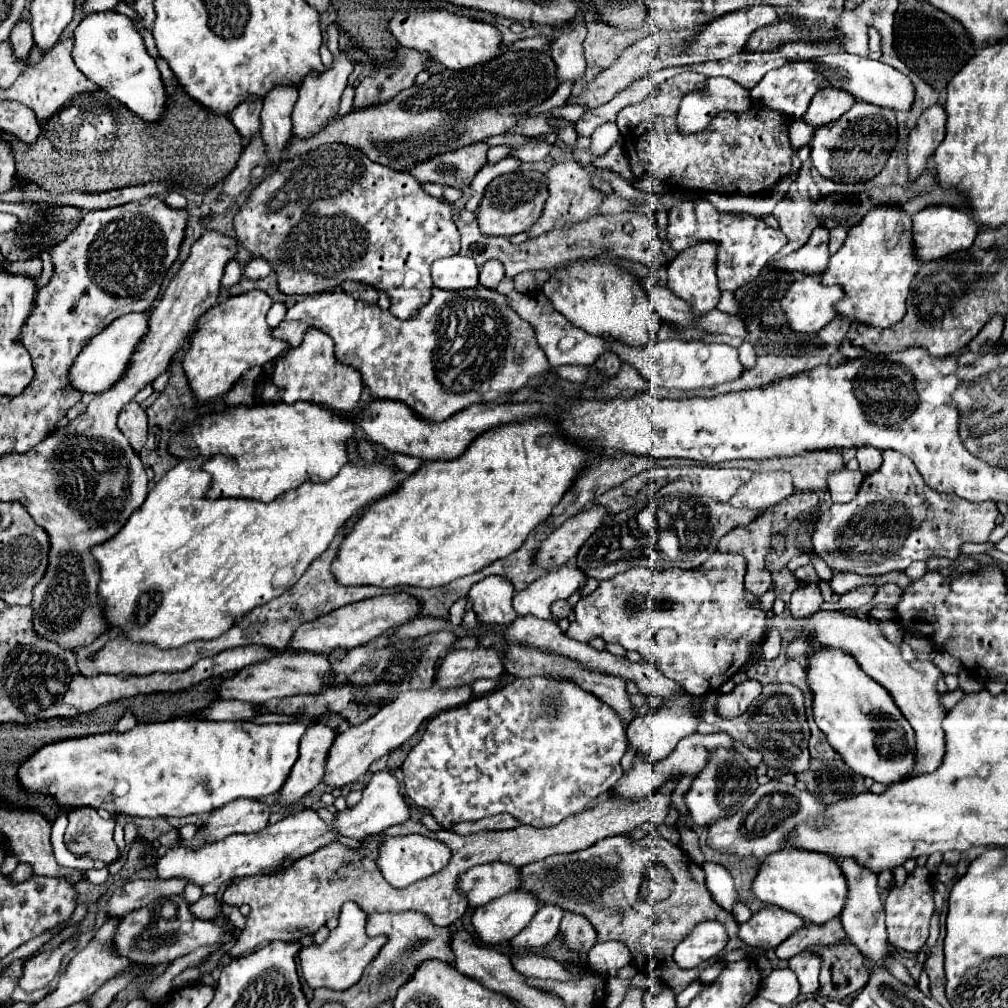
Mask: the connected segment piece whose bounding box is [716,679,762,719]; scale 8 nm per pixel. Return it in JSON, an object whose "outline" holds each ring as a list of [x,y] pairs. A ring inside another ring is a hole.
{"outline":[[[744,681],[740,685],[736,685],[736,689],[728,695],[722,695],[718,697],[718,703],[716,703],[716,713],[718,717],[722,719],[734,719],[738,715],[742,715],[748,705],[760,695],[762,691],[762,685],[758,681]]]}

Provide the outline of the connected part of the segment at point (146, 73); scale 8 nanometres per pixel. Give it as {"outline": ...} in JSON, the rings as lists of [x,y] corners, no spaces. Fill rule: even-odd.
{"outline":[[[116,11],[90,13],[74,33],[76,67],[114,99],[124,103],[144,123],[160,123],[166,111],[166,91],[156,61],[146,53],[140,33],[126,15]]]}

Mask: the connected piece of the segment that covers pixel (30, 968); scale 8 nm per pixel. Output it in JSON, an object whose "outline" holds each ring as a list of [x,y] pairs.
{"outline":[[[74,939],[64,941],[54,951],[44,951],[44,953],[38,953],[38,955],[26,959],[26,963],[22,967],[22,977],[18,979],[18,985],[24,991],[36,991],[36,989],[42,989],[42,987],[50,987],[54,977],[60,971],[62,957],[70,949],[74,949]]]}

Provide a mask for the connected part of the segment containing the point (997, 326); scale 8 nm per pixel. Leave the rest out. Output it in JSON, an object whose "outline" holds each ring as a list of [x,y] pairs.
{"outline":[[[1000,315],[992,317],[992,319],[984,325],[984,329],[976,335],[976,339],[970,341],[968,351],[978,351],[982,345],[986,345],[986,343],[990,343],[990,341],[998,341],[998,339],[1002,337],[1002,327],[1004,327],[1004,317],[1000,317]]]}

